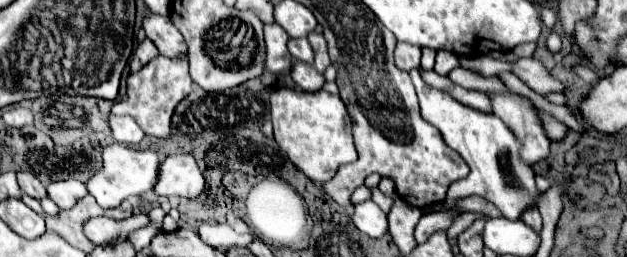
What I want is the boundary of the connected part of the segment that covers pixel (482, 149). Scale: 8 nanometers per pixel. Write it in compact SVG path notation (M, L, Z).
M419 69L409 71L409 75L421 103L421 117L437 127L443 141L469 165L469 175L449 187L447 201L477 195L493 203L507 219L521 219L523 209L537 207L541 193L537 191L533 169L523 165L523 159L519 157L519 139L515 137L515 133L511 133L511 129L507 129L507 125L493 113L475 111L467 105L461 105L447 93L425 85Z

